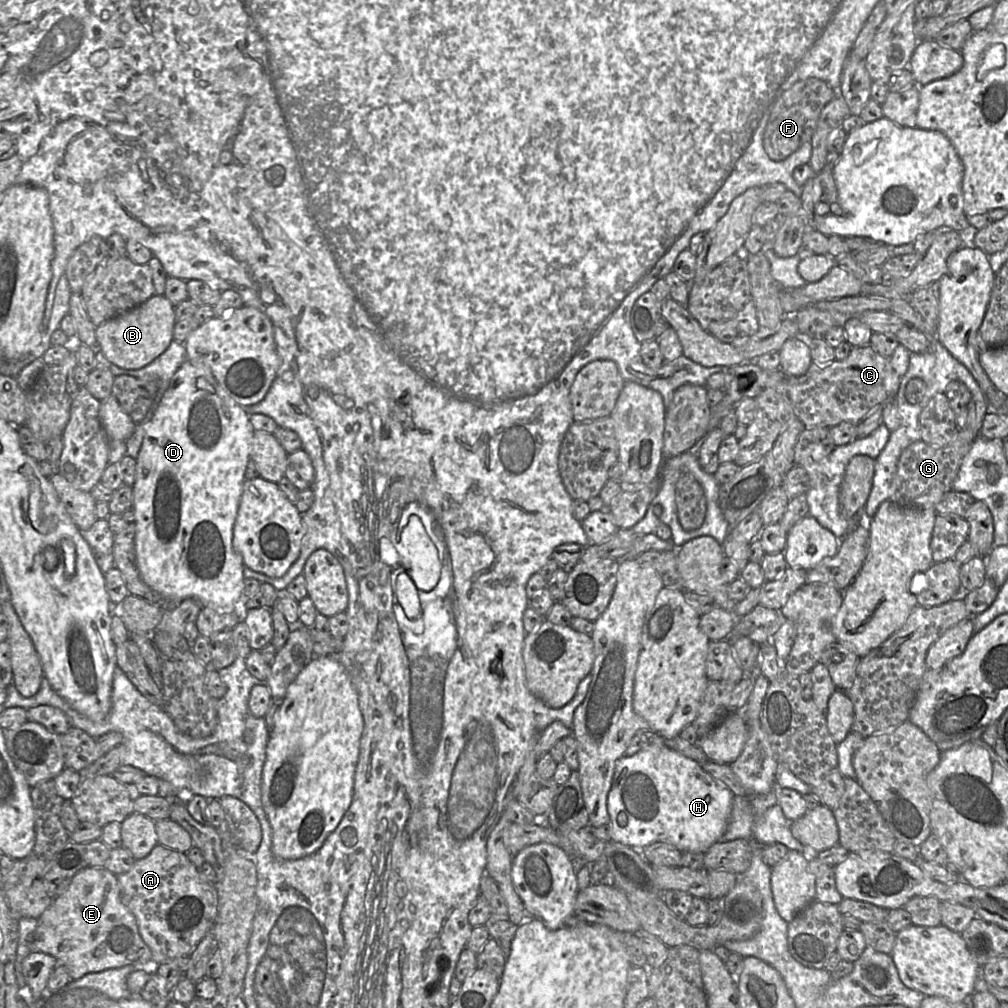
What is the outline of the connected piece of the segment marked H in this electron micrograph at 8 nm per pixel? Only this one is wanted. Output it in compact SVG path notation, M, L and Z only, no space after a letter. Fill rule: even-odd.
M667 746L622 756L615 762L612 786L607 795L611 841L632 849L664 842L683 853L706 853L726 832L733 798L729 788L705 772L699 763ZM620 812L627 816L624 827L617 822Z

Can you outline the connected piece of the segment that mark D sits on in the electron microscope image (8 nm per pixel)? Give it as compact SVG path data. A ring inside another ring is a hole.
M187 359L174 374L168 389L164 393L151 422L147 426L139 455L136 459L136 479L133 485L133 507L135 510L136 534L134 539L136 565L139 574L152 590L168 603L178 603L186 598L194 598L202 607L214 610L240 608L244 598L244 564L242 557L233 549L233 527L237 516L239 501L243 491L245 471L250 460L255 430L250 415L245 408L237 404L219 386L210 369L194 364Z

